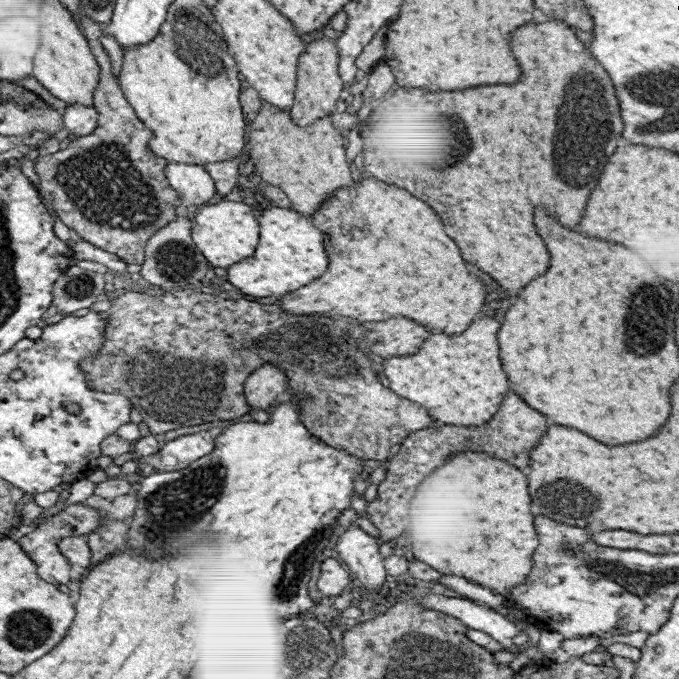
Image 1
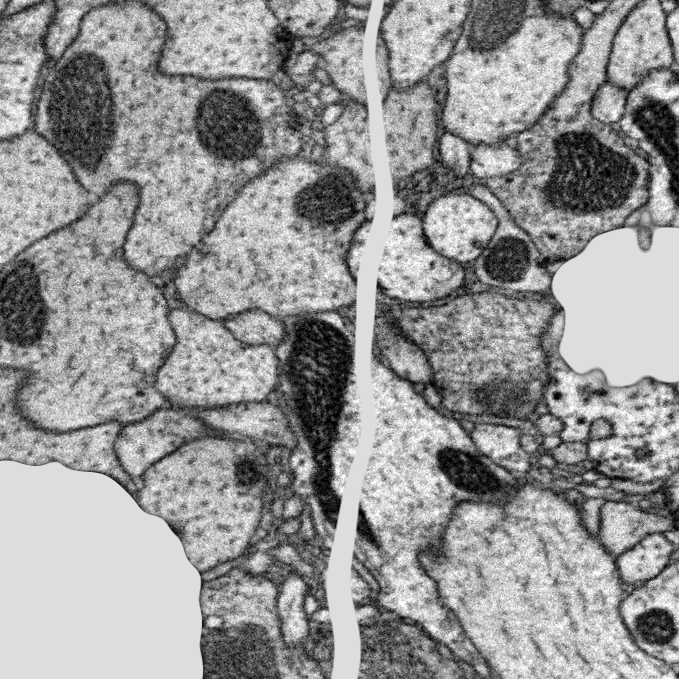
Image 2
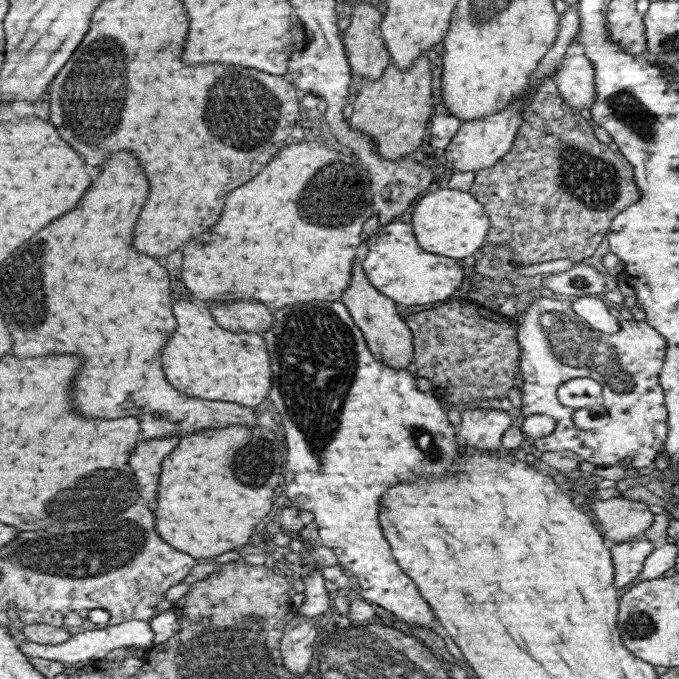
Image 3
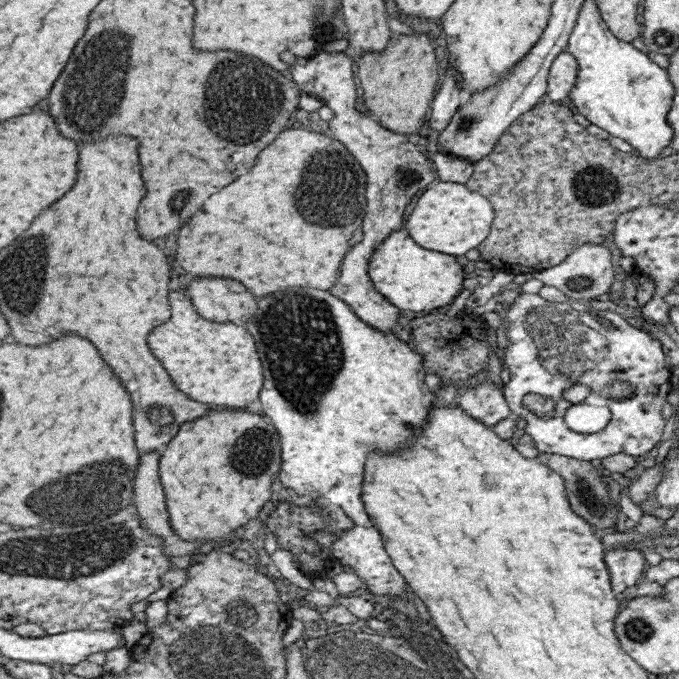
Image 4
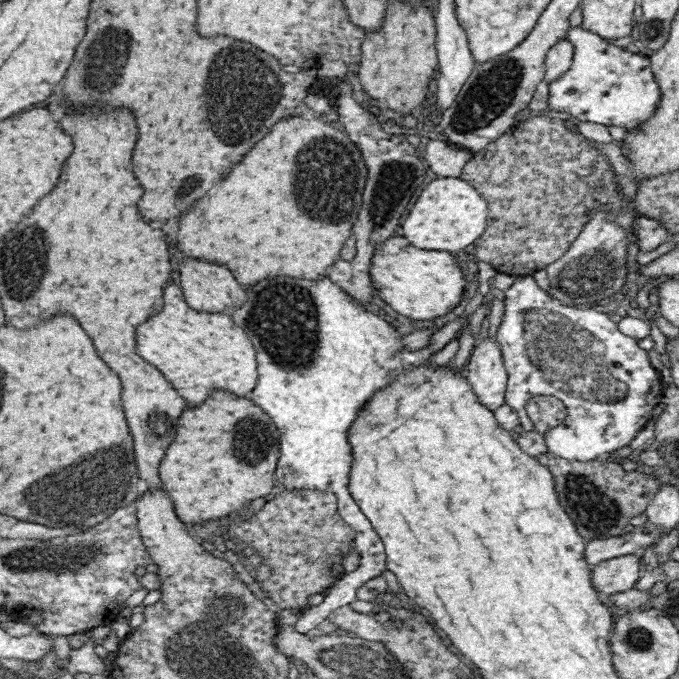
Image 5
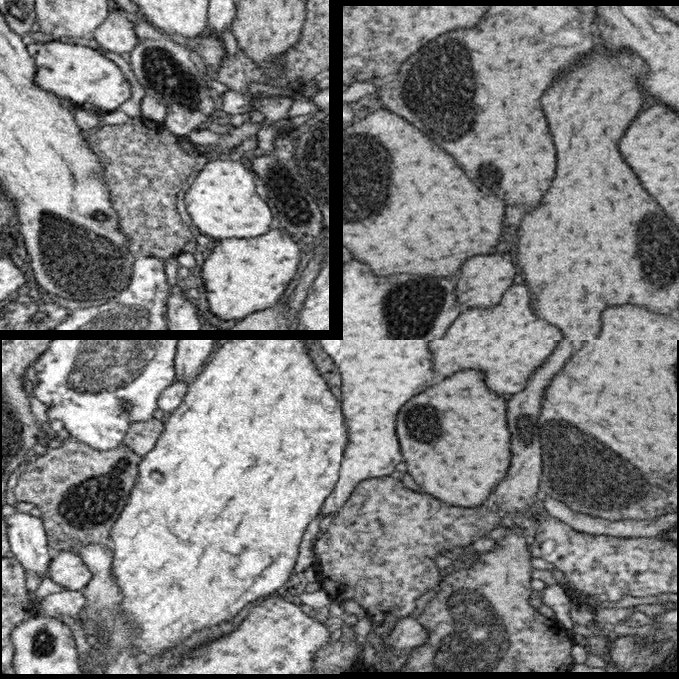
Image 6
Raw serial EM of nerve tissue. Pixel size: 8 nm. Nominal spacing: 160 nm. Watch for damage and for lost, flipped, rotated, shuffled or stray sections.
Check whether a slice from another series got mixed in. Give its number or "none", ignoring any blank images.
none

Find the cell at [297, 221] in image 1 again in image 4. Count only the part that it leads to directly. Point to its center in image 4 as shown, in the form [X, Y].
[412, 280]

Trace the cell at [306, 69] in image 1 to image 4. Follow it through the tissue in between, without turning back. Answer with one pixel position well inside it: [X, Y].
[362, 7]

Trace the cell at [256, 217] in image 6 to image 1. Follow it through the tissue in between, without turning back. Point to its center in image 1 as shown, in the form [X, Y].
[226, 233]

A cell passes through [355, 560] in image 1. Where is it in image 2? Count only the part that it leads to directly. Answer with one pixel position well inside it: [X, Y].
[291, 596]

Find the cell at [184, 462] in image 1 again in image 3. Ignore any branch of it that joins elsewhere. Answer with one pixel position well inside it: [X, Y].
[481, 429]

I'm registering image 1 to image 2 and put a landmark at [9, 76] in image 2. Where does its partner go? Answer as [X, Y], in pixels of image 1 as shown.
[655, 76]

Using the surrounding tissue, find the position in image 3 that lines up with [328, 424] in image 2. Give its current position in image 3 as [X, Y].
[333, 424]

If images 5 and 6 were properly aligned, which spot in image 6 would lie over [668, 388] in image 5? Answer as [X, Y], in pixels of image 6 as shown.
[11, 382]

